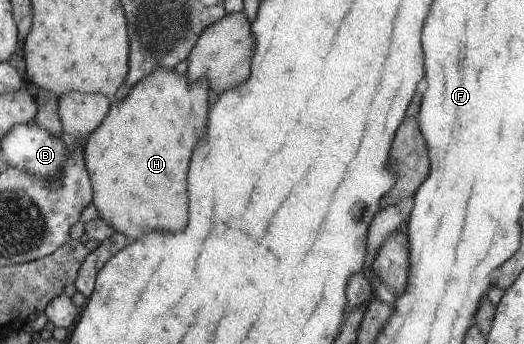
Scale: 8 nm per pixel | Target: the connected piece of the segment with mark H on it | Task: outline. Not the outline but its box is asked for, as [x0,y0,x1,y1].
[84,69,211,242]

